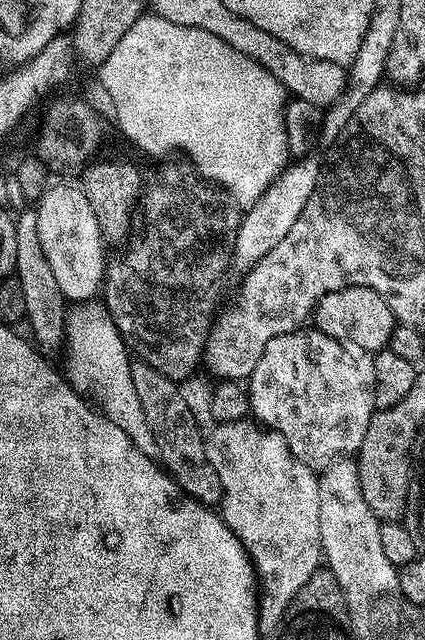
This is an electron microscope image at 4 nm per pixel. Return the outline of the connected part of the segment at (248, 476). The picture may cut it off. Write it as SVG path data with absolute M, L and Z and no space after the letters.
M254 420L241 422L222 422L214 427L212 434L206 435L209 464L219 473L223 501L221 517L223 523L234 532L247 549L247 555L255 566L258 585L262 597L267 597L271 606L264 605L261 610L264 619L278 619L280 608L288 604L305 588L305 580L320 569L323 549L321 548L321 492L319 474L310 466L289 452L285 440L276 430L270 429Z

